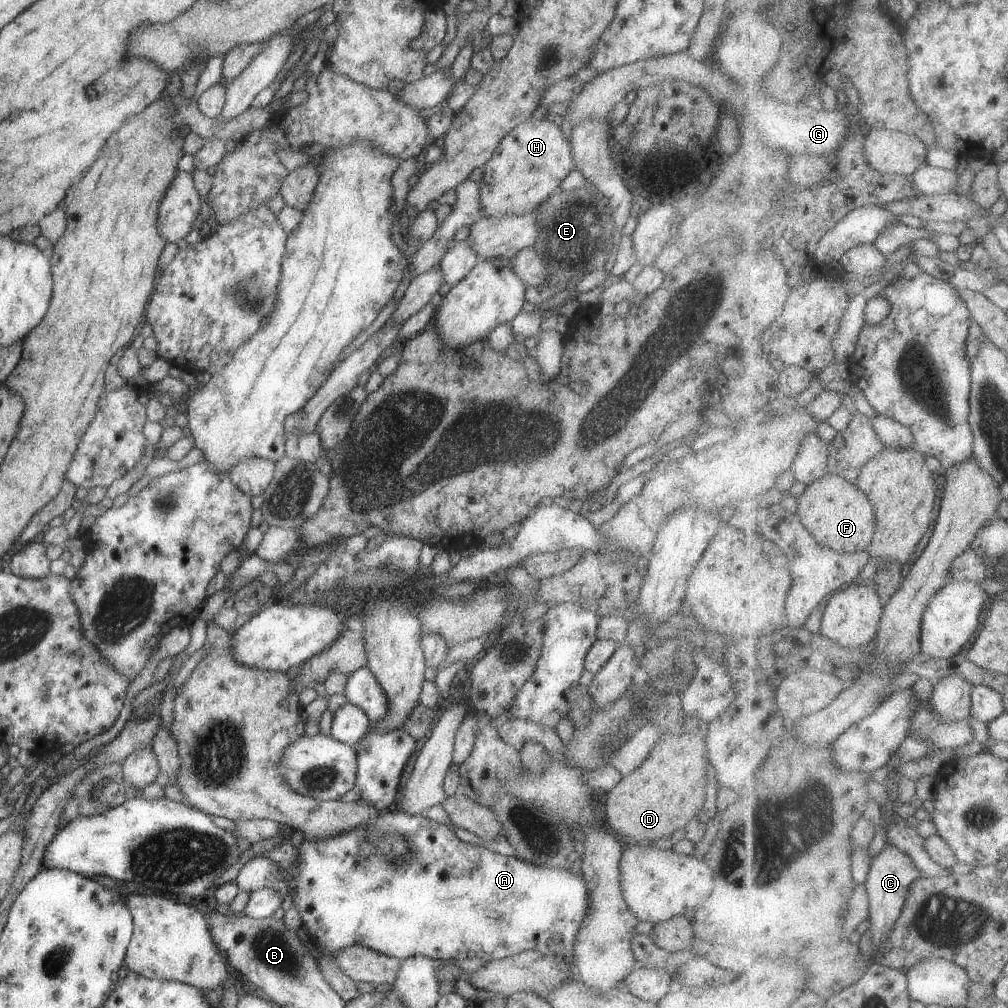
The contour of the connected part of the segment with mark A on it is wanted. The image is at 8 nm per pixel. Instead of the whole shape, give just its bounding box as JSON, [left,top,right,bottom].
[279,807,590,962]

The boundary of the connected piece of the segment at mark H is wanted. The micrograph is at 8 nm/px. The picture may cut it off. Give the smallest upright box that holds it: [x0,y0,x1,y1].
[479,116,575,217]

